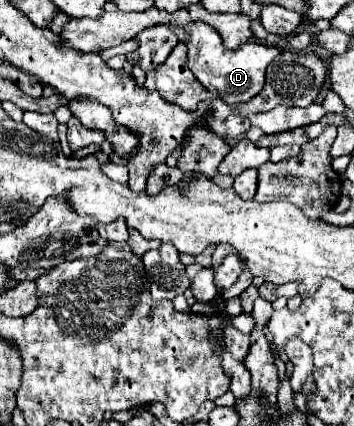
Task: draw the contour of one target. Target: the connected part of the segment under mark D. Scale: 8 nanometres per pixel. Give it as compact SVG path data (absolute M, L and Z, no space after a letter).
M194 22L186 26L186 30L192 36L190 42L186 44L190 70L208 92L222 96L226 104L242 104L258 96L258 92L262 92L266 84L268 64L272 64L282 52L278 46L268 46L252 40L248 44L242 44L238 50L228 50L222 44L218 32L202 22Z

